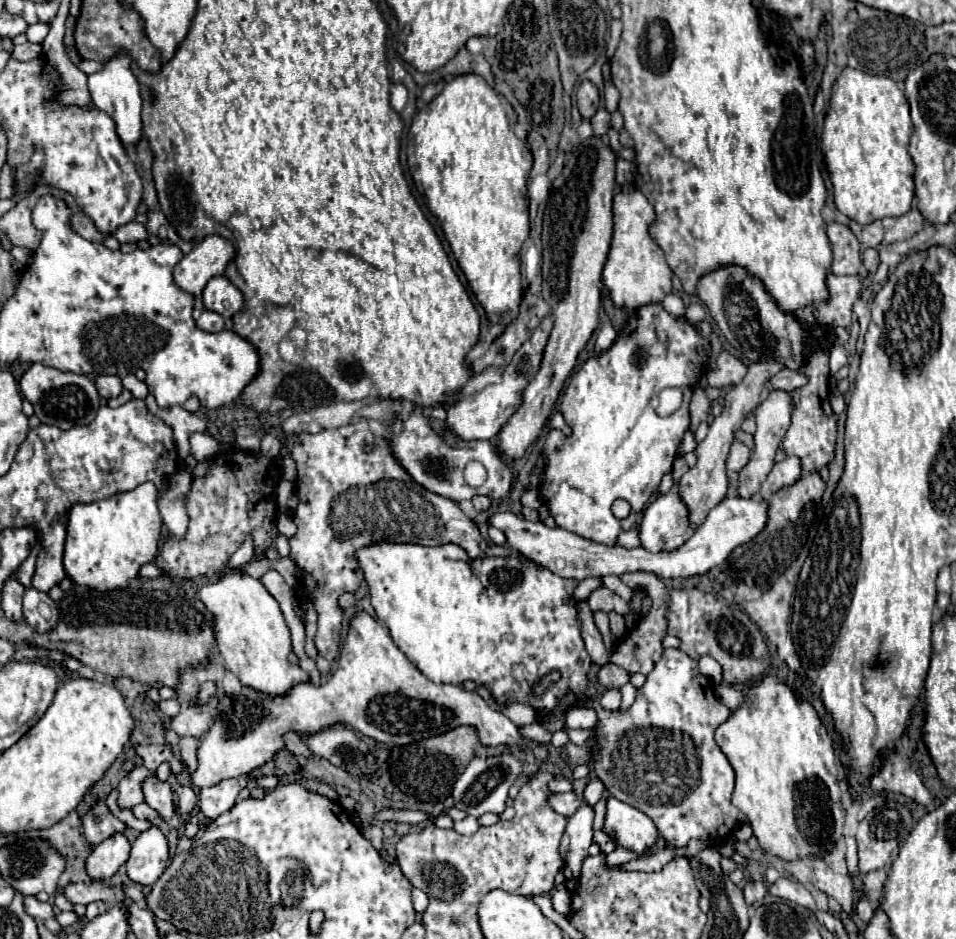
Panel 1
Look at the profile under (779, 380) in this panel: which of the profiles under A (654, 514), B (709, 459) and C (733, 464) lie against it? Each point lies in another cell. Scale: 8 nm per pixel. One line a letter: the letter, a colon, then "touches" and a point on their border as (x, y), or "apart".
A: apart
B: touches (771, 377)
C: apart

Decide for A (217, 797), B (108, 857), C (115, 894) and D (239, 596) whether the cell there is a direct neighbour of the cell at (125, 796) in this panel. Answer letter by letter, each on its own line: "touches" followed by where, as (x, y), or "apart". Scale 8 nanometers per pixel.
A: apart
B: apart
C: apart
D: apart

